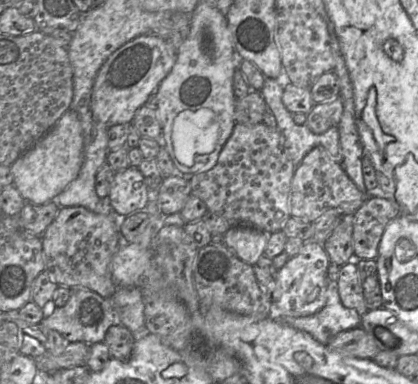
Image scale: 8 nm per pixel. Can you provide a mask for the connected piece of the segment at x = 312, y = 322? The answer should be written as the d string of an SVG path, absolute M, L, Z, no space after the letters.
M329 281L327 302L317 313L302 317L289 316L272 303L269 318L305 331L325 345L338 333L358 328L361 325L361 316L355 310L342 304L335 281Z

